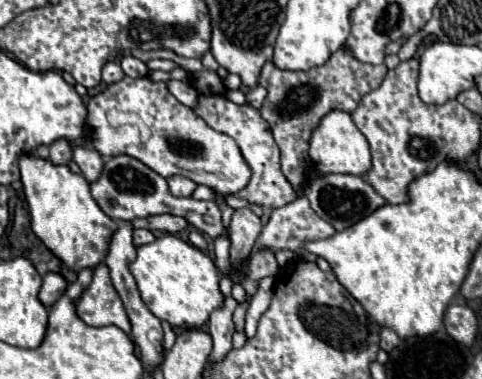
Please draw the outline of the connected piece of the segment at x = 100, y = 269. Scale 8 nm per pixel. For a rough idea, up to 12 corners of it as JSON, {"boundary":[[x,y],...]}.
{"boundary":[[104,263],[74,301],[76,315],[94,327],[116,325],[130,333],[130,319]]}

